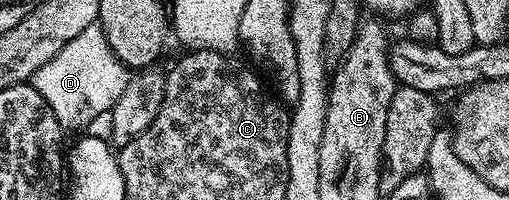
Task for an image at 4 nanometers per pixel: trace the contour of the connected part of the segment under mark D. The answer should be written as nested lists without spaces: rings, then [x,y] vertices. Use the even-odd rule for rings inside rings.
[[[95,23],[82,30],[50,62],[40,67],[33,76],[32,85],[53,110],[61,129],[78,130],[111,111],[131,75],[131,71],[113,54],[99,23]]]

